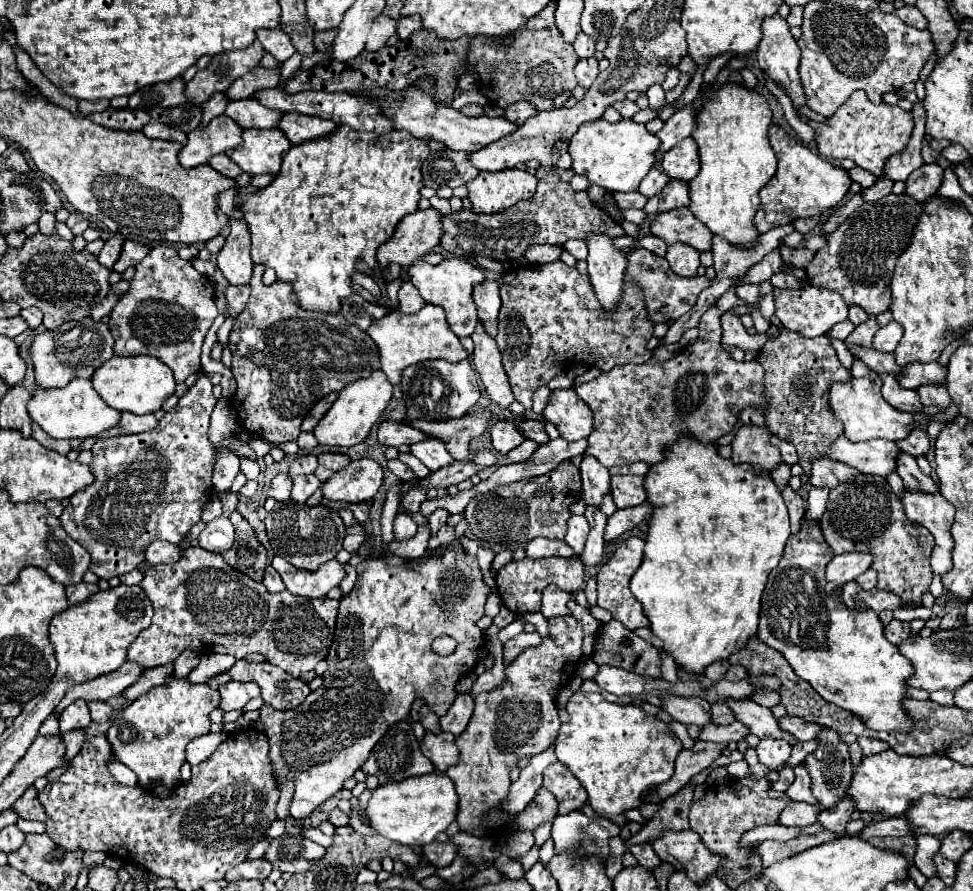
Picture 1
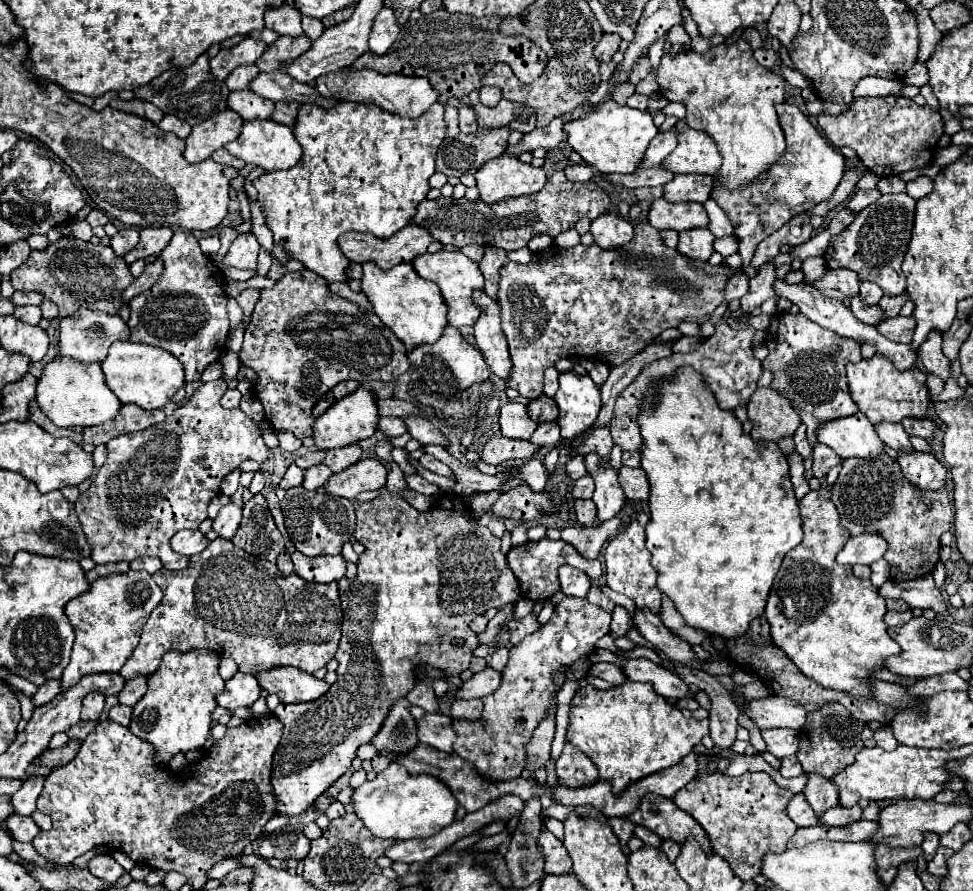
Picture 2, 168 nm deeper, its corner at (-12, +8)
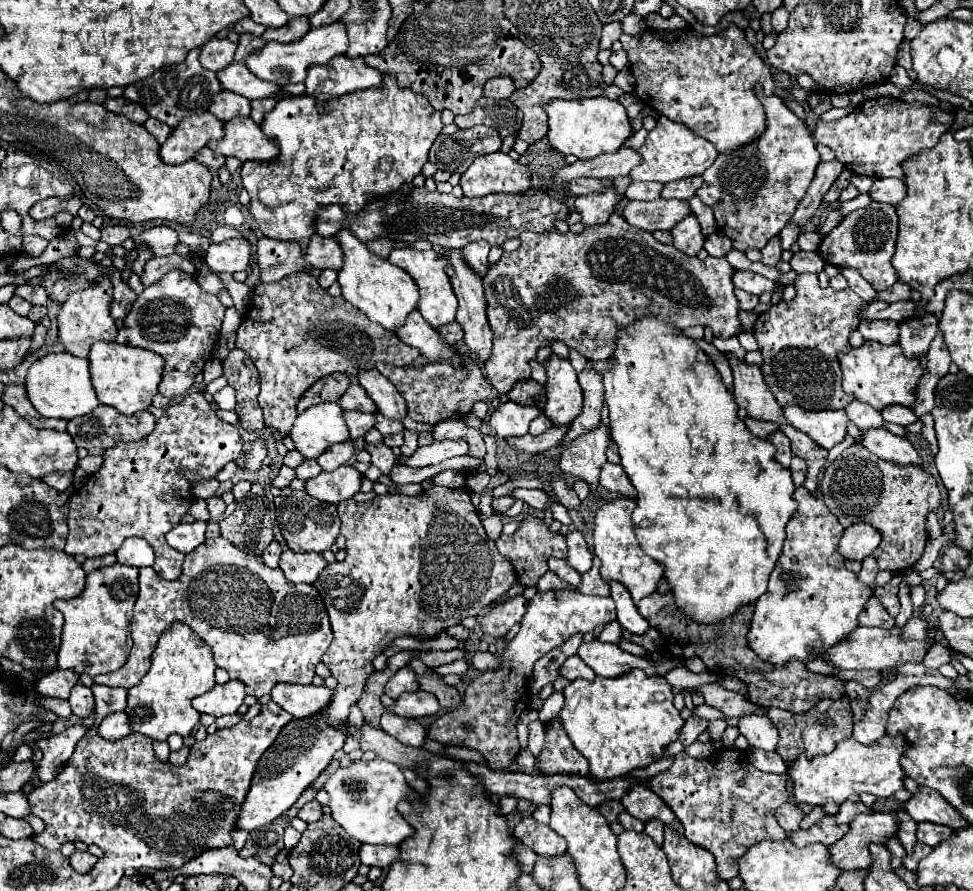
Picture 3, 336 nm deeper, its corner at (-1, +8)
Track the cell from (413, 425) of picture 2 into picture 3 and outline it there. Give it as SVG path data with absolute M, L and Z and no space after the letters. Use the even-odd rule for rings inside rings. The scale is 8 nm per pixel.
M376 369L370 371L360 371L358 373L358 383L366 389L366 393L374 399L374 403L378 405L380 413L392 421L402 421L408 413L406 413L406 403L402 399L402 395L396 391L396 387L384 377L380 375Z

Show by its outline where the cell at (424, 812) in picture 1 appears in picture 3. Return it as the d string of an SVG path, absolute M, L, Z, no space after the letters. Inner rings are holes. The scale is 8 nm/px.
M376 757L370 763L352 761L350 767L340 767L324 785L330 795L330 809L332 817L340 827L360 843L372 845L400 845L404 839L412 837L414 827L398 813L400 801L414 801L418 799L416 789L412 789L400 771L390 761Z

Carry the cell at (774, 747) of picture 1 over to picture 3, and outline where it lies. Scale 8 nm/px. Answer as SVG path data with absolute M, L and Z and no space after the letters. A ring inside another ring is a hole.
M746 715L740 719L738 729L752 747L762 751L776 751L778 731L776 725L766 715Z

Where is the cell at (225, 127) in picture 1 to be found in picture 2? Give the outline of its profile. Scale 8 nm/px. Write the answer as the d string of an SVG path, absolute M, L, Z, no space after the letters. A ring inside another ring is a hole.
M229 109L195 125L191 135L185 139L185 151L183 151L185 161L199 163L209 159L213 151L221 149L225 143L235 141L239 137L241 125L243 119Z

